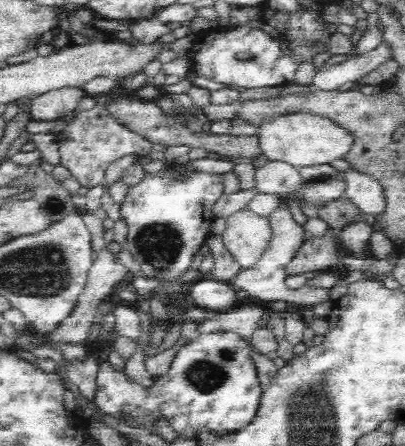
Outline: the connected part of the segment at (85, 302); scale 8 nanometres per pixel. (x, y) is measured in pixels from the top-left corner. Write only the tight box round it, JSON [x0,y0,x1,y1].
[51,247,127,344]

